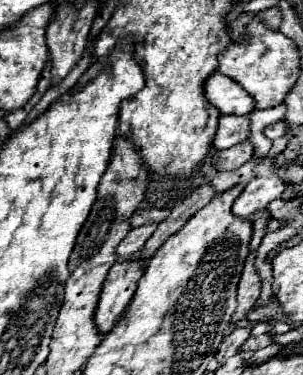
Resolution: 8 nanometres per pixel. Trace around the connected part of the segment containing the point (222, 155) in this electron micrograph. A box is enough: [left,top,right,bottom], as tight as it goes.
[215,140,255,170]

